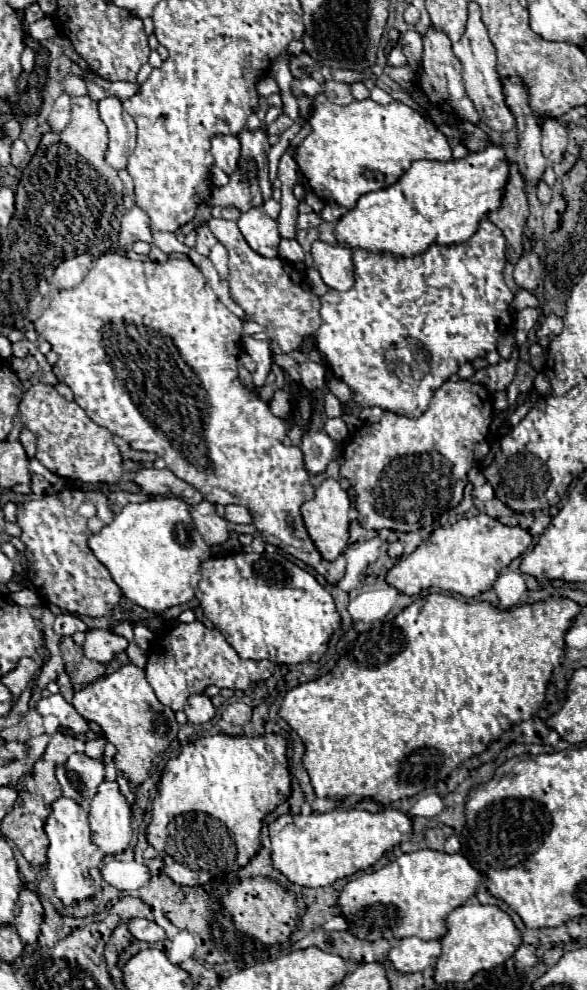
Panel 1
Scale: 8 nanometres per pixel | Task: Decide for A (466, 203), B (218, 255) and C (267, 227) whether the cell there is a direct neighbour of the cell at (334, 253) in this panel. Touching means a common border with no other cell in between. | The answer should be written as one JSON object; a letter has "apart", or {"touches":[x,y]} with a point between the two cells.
{"A":{"touches":[345,245]},"B":"apart","C":"apart"}

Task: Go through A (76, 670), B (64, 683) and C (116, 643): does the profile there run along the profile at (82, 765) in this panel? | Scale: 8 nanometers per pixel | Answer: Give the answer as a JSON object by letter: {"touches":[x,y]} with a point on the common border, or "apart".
{"A":"apart","B":"apart","C":"apart"}

